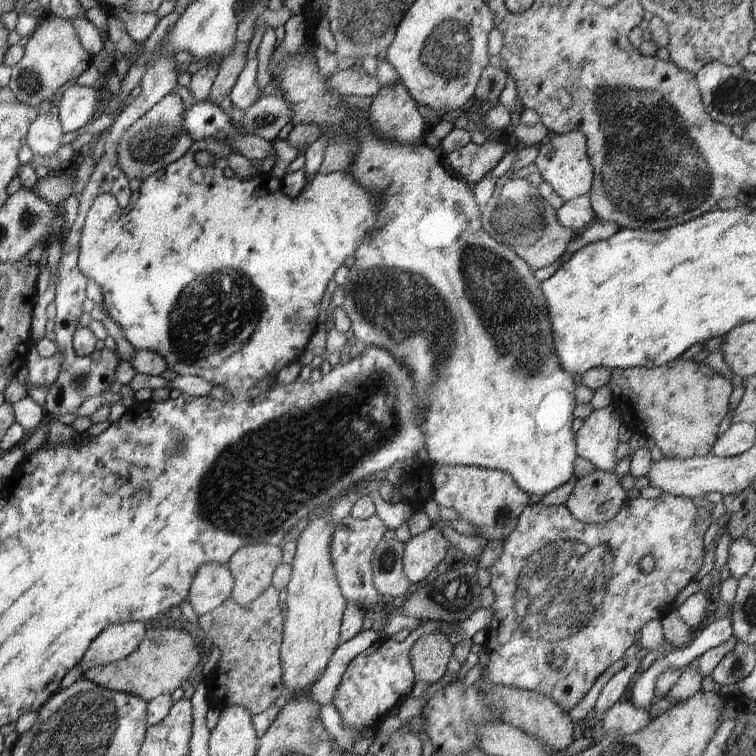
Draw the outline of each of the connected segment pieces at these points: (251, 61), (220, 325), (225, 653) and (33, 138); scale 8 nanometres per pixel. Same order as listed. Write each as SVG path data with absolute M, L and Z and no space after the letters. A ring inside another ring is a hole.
M260 26L253 34L247 51L247 64L244 71L239 75L236 84L230 90L229 96L232 105L242 110L250 109L262 96L263 92L257 84L257 64L255 53L257 46L263 36L263 31L267 26Z
M194 141L182 159L160 168L149 178L144 179L140 188L140 198L128 215L123 214L120 204L109 193L99 195L87 213L87 220L81 233L77 266L88 281L94 281L100 286L107 314L122 327L124 337L136 351L156 352L166 360L167 368L178 375L204 378L212 385L224 386L228 395L232 397L243 397L246 391L252 389L266 376L276 376L278 371L297 362L302 356L317 329L319 307L328 283L334 280L336 272L345 261L354 257L375 228L383 200L378 193L365 190L354 180L353 174L348 174L348 170L317 173L314 180L310 180L296 198L290 198L284 194L279 185L265 181L262 176L244 179L235 175L233 178L226 178L223 169L216 165L200 166L195 160L195 155L204 150L206 150L204 141Z
M273 585L247 606L238 605L229 597L219 608L199 618L200 628L222 657L217 668L204 676L210 708L237 705L254 718L274 706L283 690L280 657L283 619L280 592Z
M48 113L38 116L30 126L27 144L36 157L57 155L64 142L63 125L56 116Z

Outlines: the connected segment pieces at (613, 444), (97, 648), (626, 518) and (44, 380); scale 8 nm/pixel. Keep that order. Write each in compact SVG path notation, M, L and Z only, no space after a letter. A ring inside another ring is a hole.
M614 404L594 410L575 434L578 457L592 463L596 469L614 471L622 426L623 418Z
M129 621L112 624L89 646L80 662L83 674L86 670L113 664L135 652L146 635L144 621Z
M663 492L661 496L652 499L643 497L629 500L629 502L618 512L618 515L605 524L585 524L574 519L565 504L546 507L538 503L527 505L518 520L516 529L507 537L504 543L504 550L500 558L492 564L490 570L490 585L493 593L493 606L490 608L493 613L493 620L486 628L488 639L483 644L489 660L485 670L485 678L494 685L513 687L526 691L536 692L550 698L558 707L568 713L594 686L597 679L614 662L623 658L626 651L638 638L638 633L649 622L655 619L662 619L675 609L675 601L681 590L693 582L698 570L703 563L705 556L703 537L712 521L712 512L696 505L693 499L678 497ZM645 556L654 559L654 570L650 574L644 574L640 569L640 561Z
M34 344L30 346L28 354L28 379L32 385L50 387L60 375L64 363L64 356L58 351L55 356L43 358L36 354Z

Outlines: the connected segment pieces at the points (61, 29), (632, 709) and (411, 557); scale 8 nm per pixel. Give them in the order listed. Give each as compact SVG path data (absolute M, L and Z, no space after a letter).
M48 16L43 19L36 31L29 37L26 46L24 46L24 57L16 66L11 68L9 90L12 95L23 104L32 107L39 107L44 101L53 101L57 96L58 90L69 80L74 80L86 71L91 64L92 56L83 48L76 32L68 19L62 19L58 16Z
M623 699L608 709L603 717L603 732L606 737L634 735L647 728L655 718L650 710L637 708Z
M431 527L405 544L403 570L413 587L418 586L428 574L435 573L446 557L446 542L441 530Z

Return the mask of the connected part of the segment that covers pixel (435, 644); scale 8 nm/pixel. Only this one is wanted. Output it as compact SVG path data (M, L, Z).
M444 634L422 636L410 652L415 681L424 681L432 685L441 680L453 657L453 648Z

